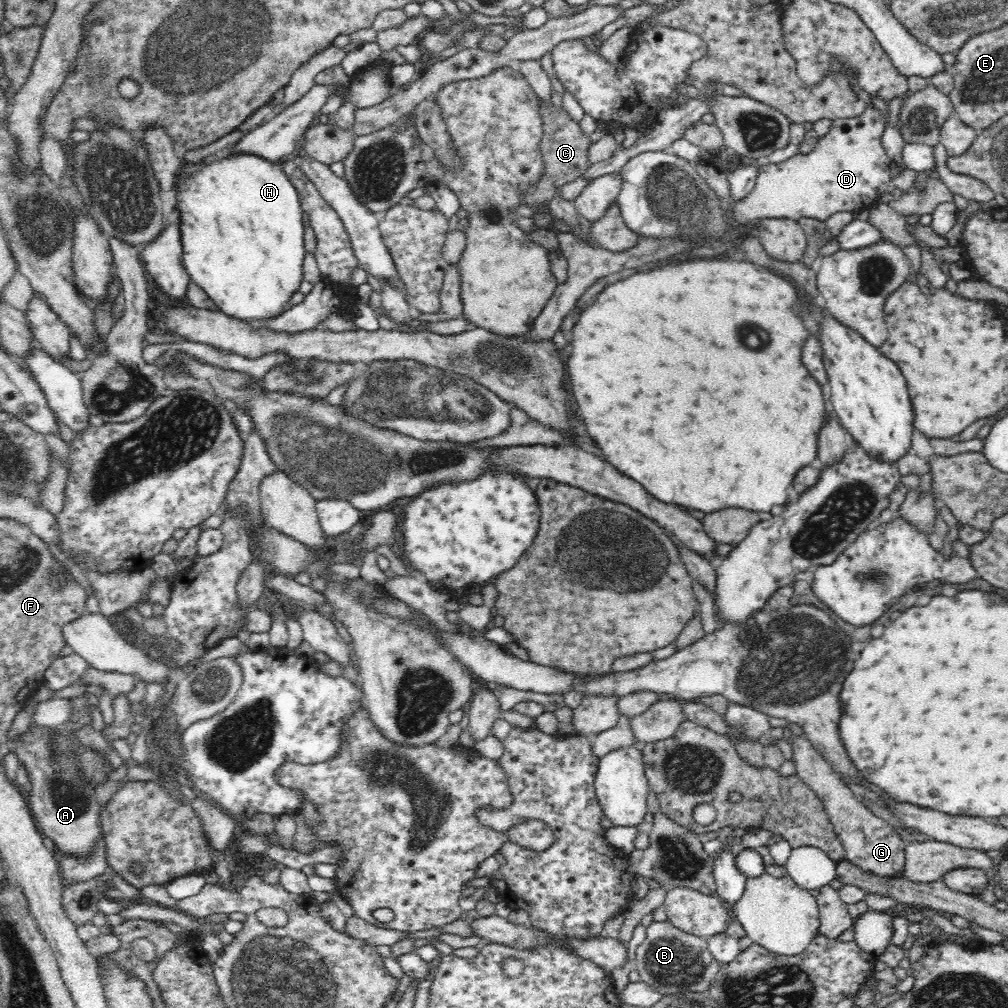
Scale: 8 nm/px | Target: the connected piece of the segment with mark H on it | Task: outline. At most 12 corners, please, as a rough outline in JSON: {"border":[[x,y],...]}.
{"border":[[279,163],[180,176],[183,263],[217,310],[268,322],[304,281]]}

